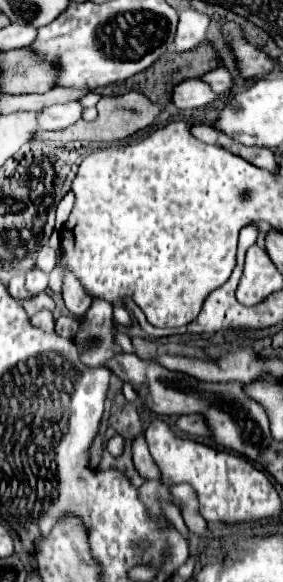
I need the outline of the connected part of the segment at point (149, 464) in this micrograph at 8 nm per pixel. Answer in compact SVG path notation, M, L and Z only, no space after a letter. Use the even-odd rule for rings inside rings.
M138 438L138 444L132 444L132 450L134 450L134 464L136 464L138 472L142 476L146 476L148 480L158 480L160 478L160 470L154 464L154 460L150 458L148 446L142 444L142 440Z

